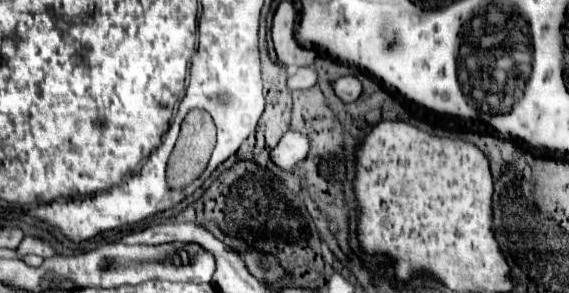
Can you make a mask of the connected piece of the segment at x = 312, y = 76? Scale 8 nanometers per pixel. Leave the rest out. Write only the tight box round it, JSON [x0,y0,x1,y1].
[287,68,317,90]

